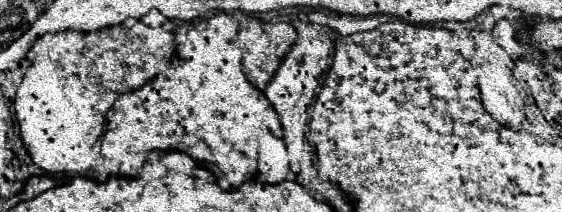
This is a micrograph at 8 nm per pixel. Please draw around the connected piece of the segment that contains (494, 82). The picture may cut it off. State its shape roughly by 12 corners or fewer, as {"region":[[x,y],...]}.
{"region":[[503,66],[477,70],[481,106],[503,126],[521,126],[523,100]]}

